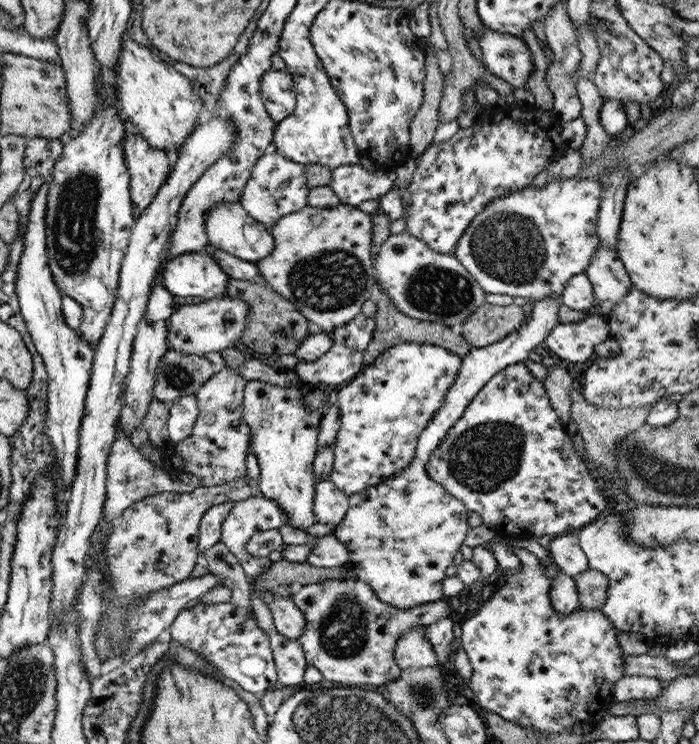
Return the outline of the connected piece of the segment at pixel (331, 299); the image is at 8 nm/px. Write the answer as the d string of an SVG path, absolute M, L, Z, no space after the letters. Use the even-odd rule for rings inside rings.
M341 203L325 208L306 204L298 211L279 218L269 226L269 231L273 237L273 250L269 256L255 262L266 286L291 302L307 321L321 327L323 332L342 326L360 314L361 305L371 296L375 283L369 213L362 212L356 206Z

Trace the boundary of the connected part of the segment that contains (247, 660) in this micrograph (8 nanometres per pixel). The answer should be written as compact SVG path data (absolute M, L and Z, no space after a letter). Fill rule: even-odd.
M230 601L209 605L197 602L192 608L178 612L168 626L170 639L199 654L203 663L213 666L215 674L237 682L243 690L254 694L265 692L276 687L278 680L269 638L257 626L254 612L251 613L253 616Z

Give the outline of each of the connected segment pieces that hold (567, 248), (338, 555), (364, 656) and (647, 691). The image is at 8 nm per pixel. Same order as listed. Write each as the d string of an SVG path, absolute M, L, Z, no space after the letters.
M549 179L543 187L525 186L521 190L509 192L507 196L491 200L489 204L485 204L483 212L479 212L469 222L469 226L457 240L453 256L473 276L484 293L523 296L531 302L553 295L561 304L561 294L568 278L574 274L584 273L585 268L589 266L589 260L593 258L597 246L598 238L594 226L603 185L593 179Z
M329 534L319 537L317 543L311 546L305 562L318 567L337 567L347 565L347 554L347 545Z
M327 579L303 585L291 597L303 614L305 627L299 642L307 665L313 666L327 682L343 686L381 686L397 678L400 668L394 661L395 641L407 629L427 625L451 614L447 598L401 610L376 598L361 580Z
M623 676L613 686L614 702L655 698L661 692L661 681L647 676Z

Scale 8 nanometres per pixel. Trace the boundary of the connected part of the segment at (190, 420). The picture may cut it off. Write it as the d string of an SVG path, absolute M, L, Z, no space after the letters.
M193 395L181 396L168 404L166 429L168 440L176 444L191 433L197 418L197 404Z

